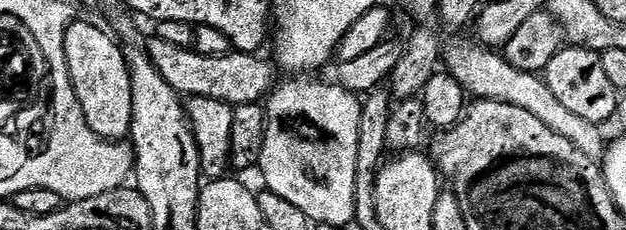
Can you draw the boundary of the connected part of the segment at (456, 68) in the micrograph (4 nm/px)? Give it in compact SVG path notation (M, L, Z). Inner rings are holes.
M472 38L469 39L455 39L448 46L446 44L443 49L443 63L446 72L457 79L472 98L522 107L537 116L551 130L564 135L591 160L603 159L607 143L606 140L603 141L600 126L589 123L562 106L553 91L549 90L546 80L538 74L517 70L502 54L484 47Z

